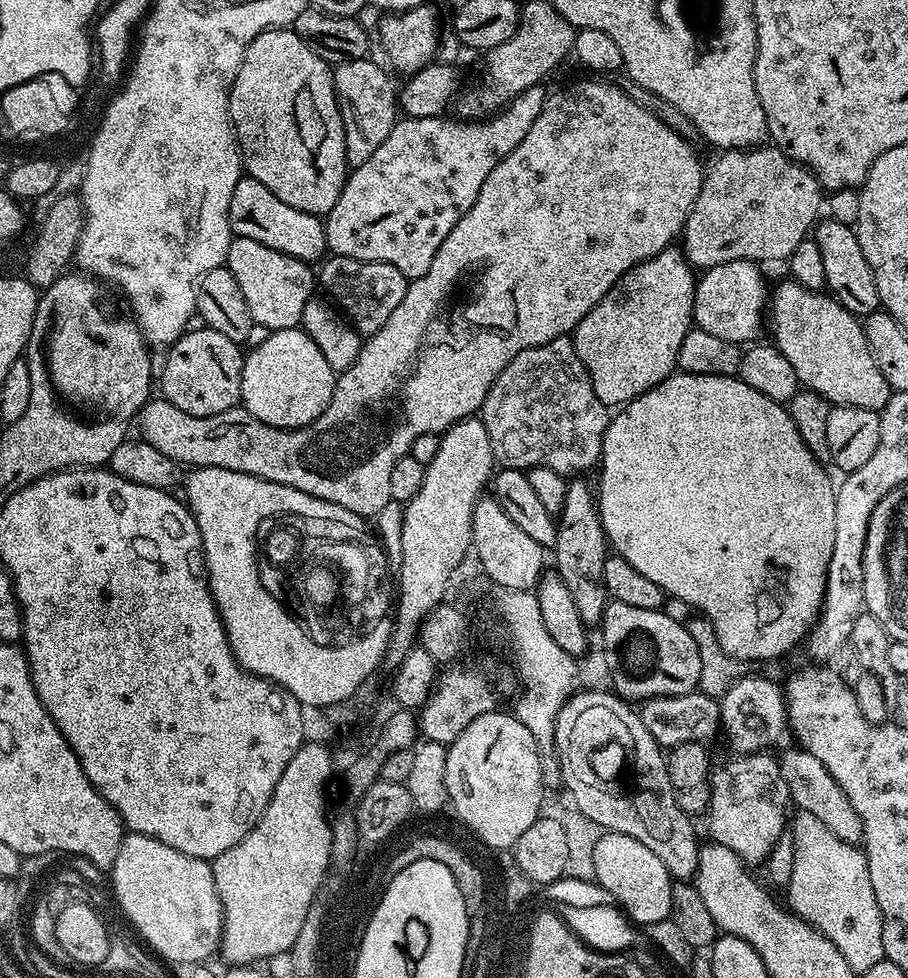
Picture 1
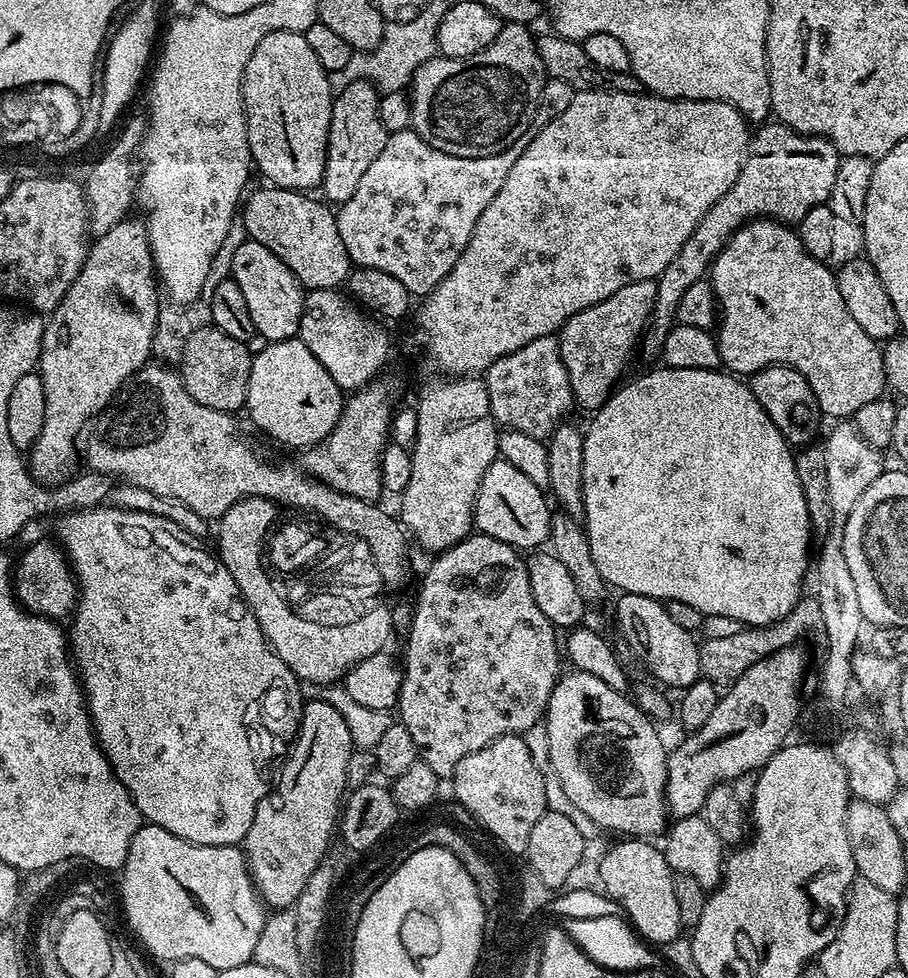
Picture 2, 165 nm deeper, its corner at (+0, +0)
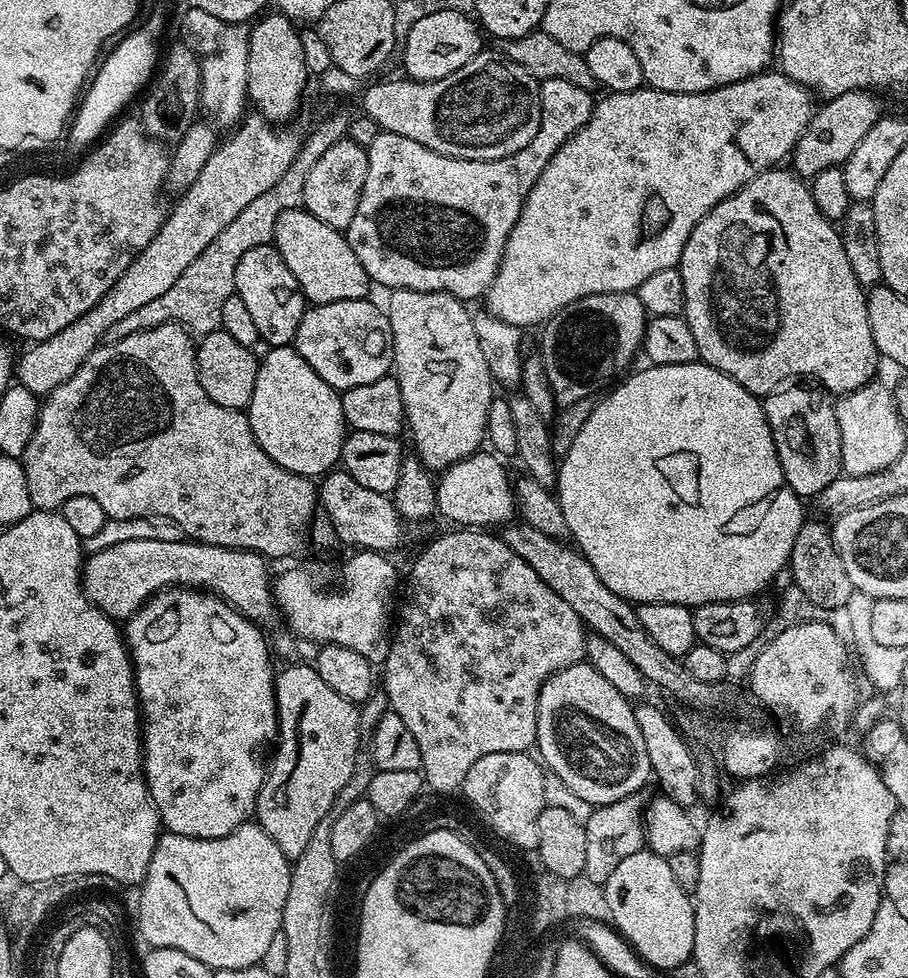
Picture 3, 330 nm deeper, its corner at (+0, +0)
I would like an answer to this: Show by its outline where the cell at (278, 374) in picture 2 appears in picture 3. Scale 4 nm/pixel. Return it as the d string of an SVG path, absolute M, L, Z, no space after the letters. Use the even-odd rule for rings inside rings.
M271 347L266 358L260 361L258 378L254 382L254 394L248 403L246 415L250 430L254 430L258 446L262 446L262 450L266 450L266 454L270 454L270 458L274 458L278 466L299 476L320 478L340 464L346 435L340 392L323 381L314 367L310 366L294 347Z

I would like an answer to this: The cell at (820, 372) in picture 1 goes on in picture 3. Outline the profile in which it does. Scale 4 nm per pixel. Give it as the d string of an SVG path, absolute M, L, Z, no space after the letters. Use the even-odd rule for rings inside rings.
M787 167L767 168L765 172L742 185L734 194L719 200L706 214L706 218L702 218L698 226L694 226L680 255L678 267L682 274L684 291L682 315L688 321L690 330L694 330L694 342L698 342L700 360L734 378L756 397L767 396L769 392L776 391L778 386L793 378L808 378L804 376L813 376L816 379L813 381L819 387L832 394L853 392L873 383L875 376L872 375L875 374L876 367L882 364L882 357L874 346L874 334L870 334L870 318L866 314L868 298L865 289L858 282L858 278L854 278L854 270L850 270L850 261L846 258L846 250L842 250L842 238L837 225L827 220L818 210L818 206L814 206L811 187Z

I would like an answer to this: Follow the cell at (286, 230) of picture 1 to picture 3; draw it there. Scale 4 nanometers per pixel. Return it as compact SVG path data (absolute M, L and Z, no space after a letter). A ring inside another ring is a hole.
M304 207L288 209L278 217L274 243L286 266L290 266L290 274L298 278L305 301L315 305L362 299L369 295L368 275L362 270L362 262L358 262L358 254L350 250L347 235L339 228L326 226L326 222L314 218L314 214Z

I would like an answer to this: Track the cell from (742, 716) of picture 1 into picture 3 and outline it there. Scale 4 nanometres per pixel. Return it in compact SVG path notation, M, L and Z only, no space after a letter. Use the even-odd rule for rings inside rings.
M643 791L630 794L618 802L601 804L594 807L590 820L583 824L586 834L586 866L583 875L589 885L603 885L614 874L622 858L638 854L646 844L646 796Z

